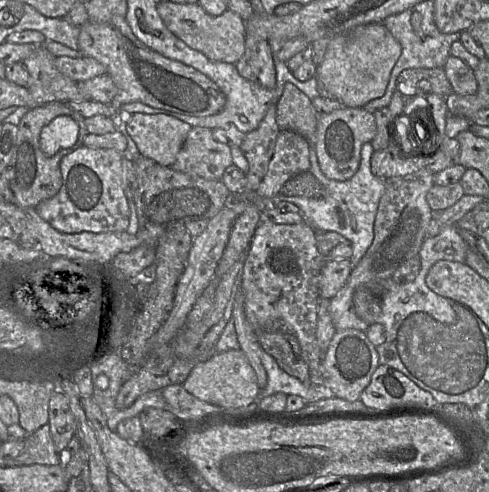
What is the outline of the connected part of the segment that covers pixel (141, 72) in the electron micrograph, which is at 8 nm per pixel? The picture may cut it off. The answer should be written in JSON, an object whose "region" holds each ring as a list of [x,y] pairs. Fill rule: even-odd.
{"region":[[[113,16],[108,22],[86,22],[80,26],[78,46],[82,55],[100,62],[117,87],[117,93],[109,104],[117,113],[121,107],[131,102],[142,102],[148,106],[171,110],[189,116],[210,116],[220,112],[226,104],[226,96],[210,78],[185,65],[182,62],[169,59],[143,44],[133,33],[125,17]]]}

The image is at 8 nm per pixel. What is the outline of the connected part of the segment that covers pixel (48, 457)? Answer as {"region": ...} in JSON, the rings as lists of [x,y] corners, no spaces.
{"region":[[[48,423],[26,437],[22,453],[7,461],[6,467],[32,464],[61,465],[60,456],[55,450]]]}

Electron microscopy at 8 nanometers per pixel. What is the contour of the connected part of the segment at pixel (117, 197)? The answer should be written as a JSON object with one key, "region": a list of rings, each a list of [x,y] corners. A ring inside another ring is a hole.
{"region":[[[85,145],[65,155],[60,162],[61,189],[54,197],[37,205],[37,213],[63,233],[127,231],[130,208],[122,186],[123,157],[114,149],[95,149]]]}

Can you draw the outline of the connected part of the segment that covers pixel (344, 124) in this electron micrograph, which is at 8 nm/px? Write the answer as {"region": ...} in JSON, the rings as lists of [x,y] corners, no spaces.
{"region":[[[342,107],[328,114],[319,115],[317,131],[313,140],[318,163],[323,174],[332,180],[346,181],[358,170],[361,148],[376,135],[376,119],[363,107]]]}

